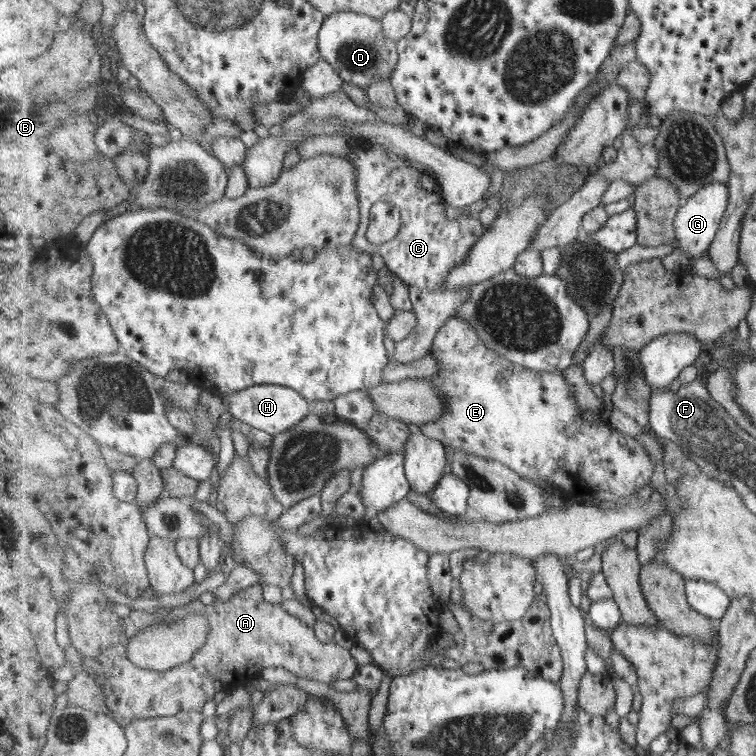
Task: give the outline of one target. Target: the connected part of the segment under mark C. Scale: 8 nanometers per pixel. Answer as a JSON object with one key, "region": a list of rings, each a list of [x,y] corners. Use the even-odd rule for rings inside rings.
{"region":[[[358,144],[355,153],[347,155],[358,170],[360,225],[353,247],[370,255],[377,252],[389,270],[408,286],[441,289],[451,271],[469,258],[471,248],[476,246],[486,228],[477,217],[470,215],[448,220],[442,185],[435,177],[423,171],[420,165],[407,161],[405,157],[387,153],[386,150],[383,144]],[[379,201],[395,204],[401,210],[402,218],[397,237],[383,245],[372,244],[367,236],[371,209]]]}

